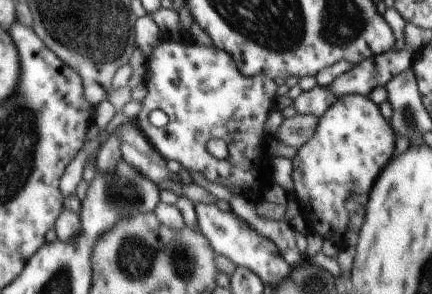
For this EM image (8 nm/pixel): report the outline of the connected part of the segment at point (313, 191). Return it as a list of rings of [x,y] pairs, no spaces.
[[[359,94],[338,97],[338,100],[318,117],[318,126],[312,138],[299,147],[293,166],[293,191],[300,204],[300,214],[309,226],[309,231],[320,235],[320,238],[330,239],[340,249],[356,246],[360,228],[366,216],[366,204],[370,191],[380,172],[392,158],[396,136],[389,121],[382,116],[380,108],[370,97]]]

